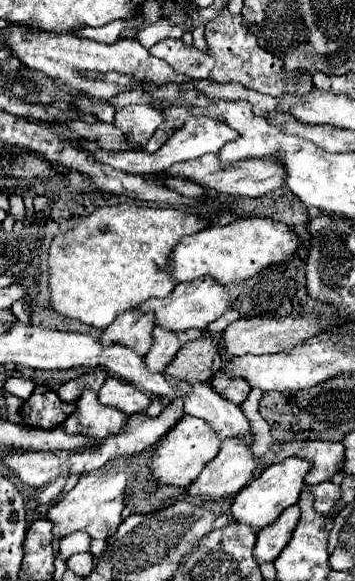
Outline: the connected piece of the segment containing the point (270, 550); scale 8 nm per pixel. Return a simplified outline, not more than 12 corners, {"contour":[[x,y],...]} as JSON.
{"contour":[[299,506],[257,532],[255,556],[273,562],[289,544],[299,520]]}

